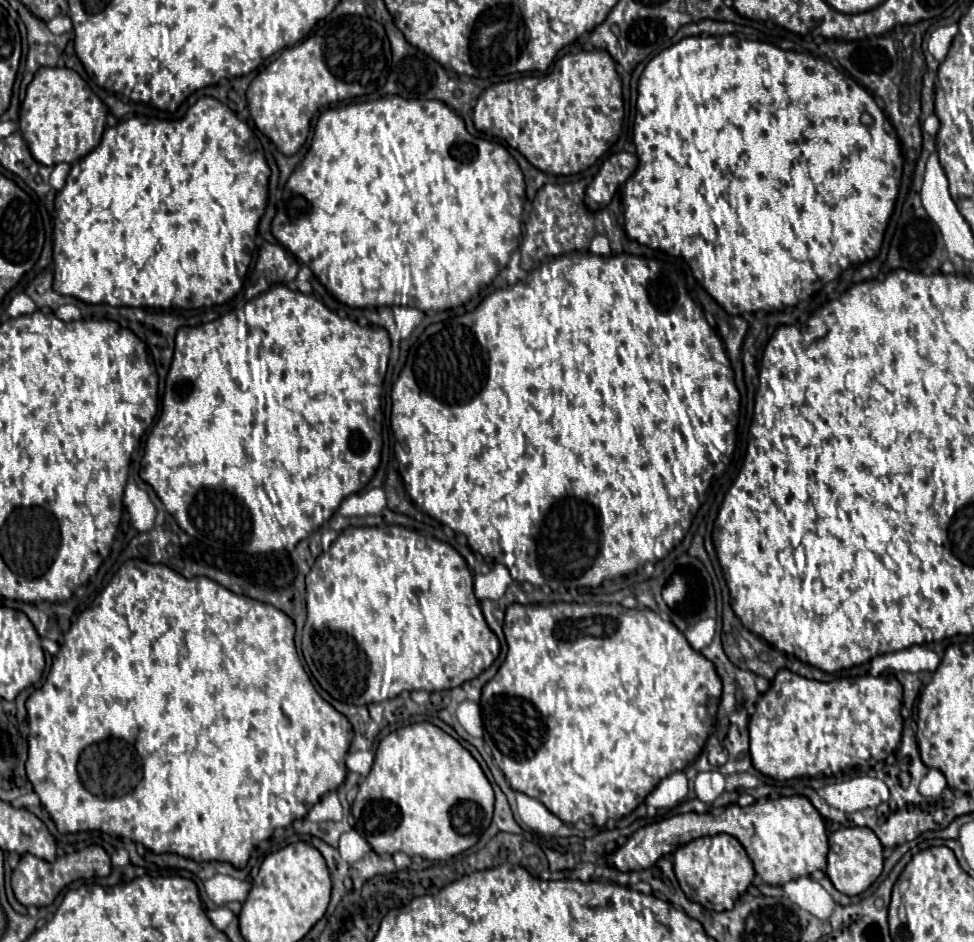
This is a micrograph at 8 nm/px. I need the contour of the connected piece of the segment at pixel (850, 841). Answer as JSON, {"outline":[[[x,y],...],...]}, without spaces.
{"outline":[[[839,828],[835,830],[829,840],[833,844],[839,846],[839,852],[829,852],[827,856],[827,876],[833,882],[833,886],[847,894],[847,896],[857,896],[861,892],[865,892],[881,874],[883,870],[883,846],[879,842],[879,838],[875,836],[875,832],[871,828]]]}

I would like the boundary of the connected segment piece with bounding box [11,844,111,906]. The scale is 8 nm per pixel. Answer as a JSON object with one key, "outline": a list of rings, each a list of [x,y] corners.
{"outline":[[[91,844],[75,854],[65,856],[63,860],[57,862],[45,862],[39,860],[37,856],[31,854],[23,854],[19,860],[19,866],[13,870],[13,878],[11,878],[11,886],[15,892],[15,898],[23,904],[23,906],[49,906],[55,896],[67,886],[71,884],[75,878],[103,878],[111,872],[111,860],[107,856],[107,852],[97,846]]]}

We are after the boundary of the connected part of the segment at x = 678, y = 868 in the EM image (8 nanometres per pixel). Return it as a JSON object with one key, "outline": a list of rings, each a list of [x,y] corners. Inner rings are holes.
{"outline":[[[715,834],[715,836],[701,836],[673,852],[673,870],[677,882],[685,896],[693,902],[699,902],[703,908],[709,910],[731,910],[737,898],[749,888],[753,882],[753,864],[741,846],[741,842],[729,834]]]}

